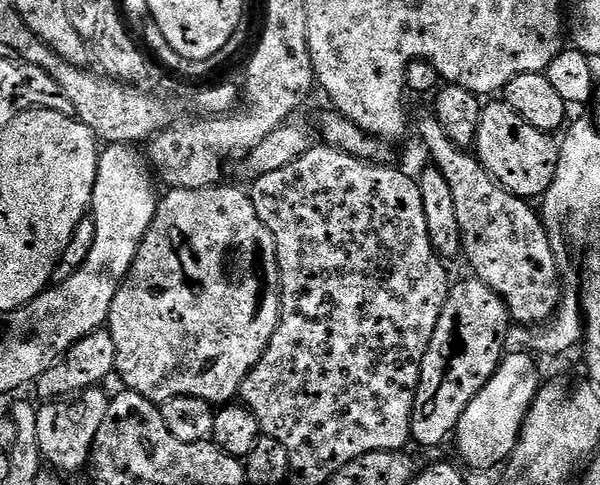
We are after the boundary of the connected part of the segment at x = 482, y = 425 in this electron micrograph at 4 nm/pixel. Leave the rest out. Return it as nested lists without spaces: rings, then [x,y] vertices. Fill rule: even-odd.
[[[517,350],[511,354],[501,358],[490,381],[469,401],[456,423],[456,451],[472,467],[492,467],[511,456],[524,412],[542,385],[542,378],[532,364],[533,356]]]

